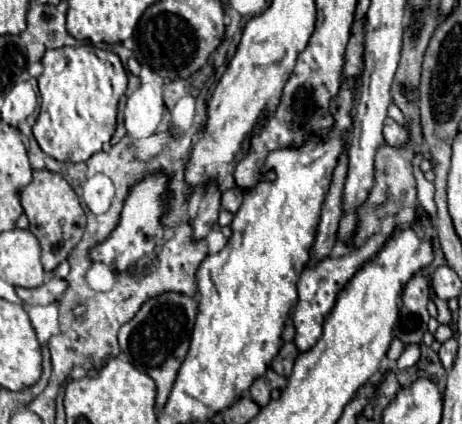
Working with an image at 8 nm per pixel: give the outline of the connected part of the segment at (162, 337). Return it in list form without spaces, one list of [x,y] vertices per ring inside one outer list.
[[[162,292],[150,300],[146,300],[138,314],[128,320],[120,332],[118,342],[120,350],[126,356],[126,360],[146,372],[156,382],[156,406],[162,408],[170,396],[170,390],[174,386],[176,374],[180,370],[180,364],[190,348],[190,338],[196,322],[198,312],[198,300],[192,296],[186,296],[182,292]]]

